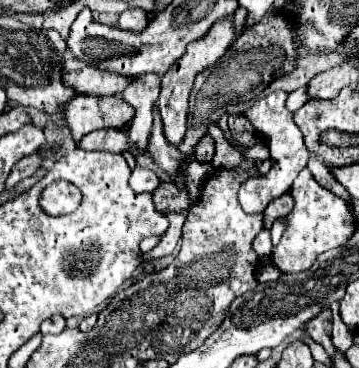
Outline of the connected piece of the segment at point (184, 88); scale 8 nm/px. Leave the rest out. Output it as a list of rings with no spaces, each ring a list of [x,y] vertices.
[[[224,18],[224,22],[218,22],[216,26],[212,26],[212,30],[208,34],[204,34],[204,38],[200,38],[200,42],[192,42],[192,46],[188,46],[184,58],[180,58],[180,62],[176,62],[176,66],[172,66],[172,70],[168,70],[162,76],[162,90],[160,90],[160,98],[158,98],[158,108],[160,108],[160,114],[162,114],[166,140],[172,146],[178,146],[182,142],[184,134],[186,134],[188,94],[192,90],[192,84],[194,84],[196,74],[202,72],[204,68],[212,66],[218,58],[222,58],[234,38],[236,38],[236,34],[234,34],[232,18]]]

